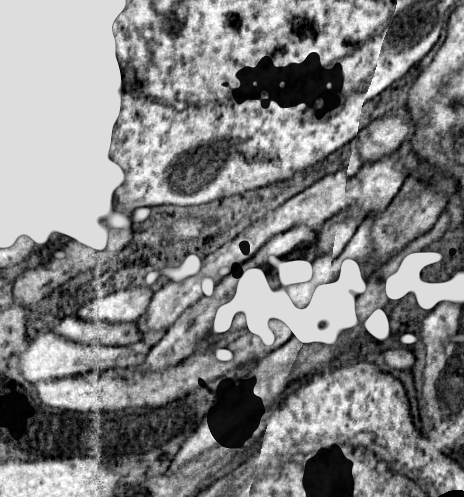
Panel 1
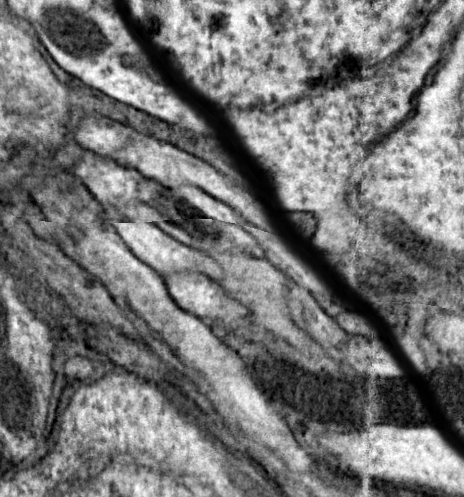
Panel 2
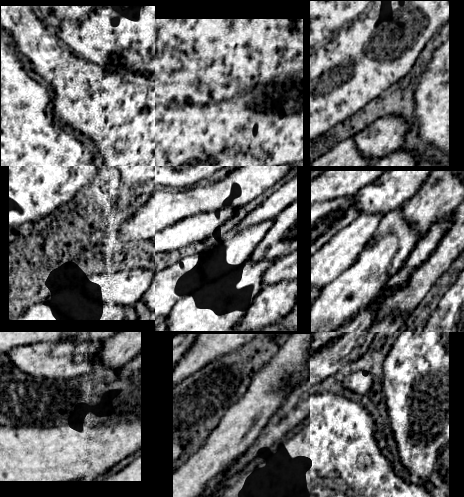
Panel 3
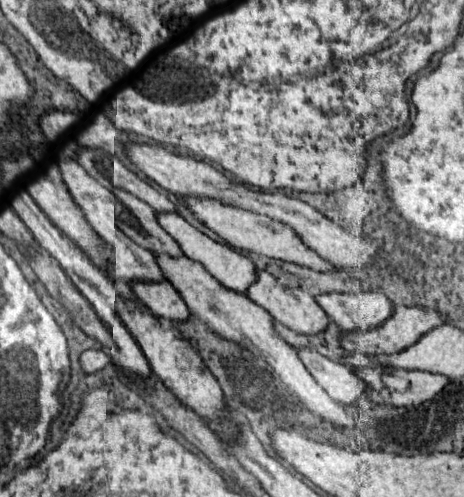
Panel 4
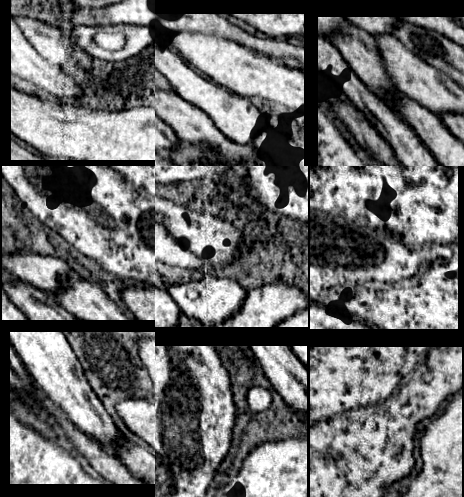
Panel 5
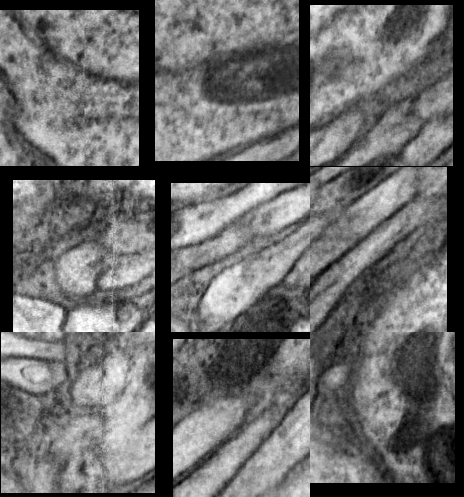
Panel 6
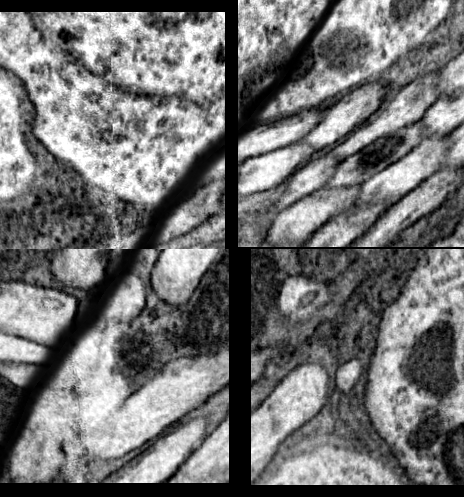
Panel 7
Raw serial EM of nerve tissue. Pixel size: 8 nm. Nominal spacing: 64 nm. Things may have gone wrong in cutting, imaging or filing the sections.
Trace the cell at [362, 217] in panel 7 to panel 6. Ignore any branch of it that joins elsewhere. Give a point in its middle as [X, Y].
[319, 256]

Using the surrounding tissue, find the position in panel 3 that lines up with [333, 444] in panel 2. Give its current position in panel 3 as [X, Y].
[121, 442]

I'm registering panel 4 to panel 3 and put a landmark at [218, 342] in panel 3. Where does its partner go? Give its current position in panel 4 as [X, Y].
[257, 346]

